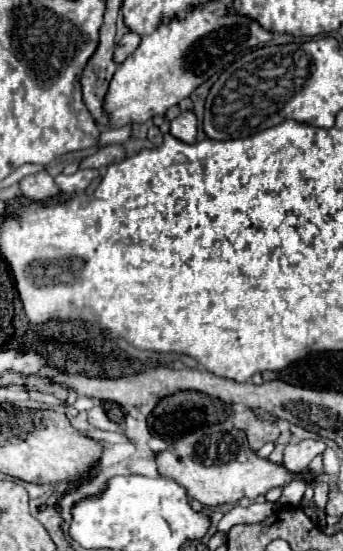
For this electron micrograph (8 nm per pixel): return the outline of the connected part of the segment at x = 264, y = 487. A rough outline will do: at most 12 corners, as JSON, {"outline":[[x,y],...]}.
{"outline":[[208,425],[156,453],[206,507],[256,499],[292,475],[240,429]]}

